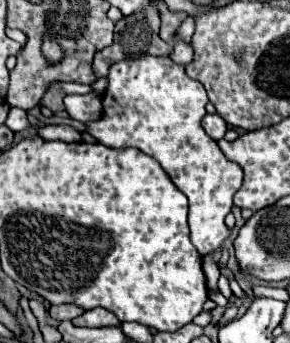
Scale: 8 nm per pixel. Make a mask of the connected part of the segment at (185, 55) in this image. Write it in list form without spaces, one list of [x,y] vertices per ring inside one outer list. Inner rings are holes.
[[[177,39],[177,43],[175,43],[175,49],[173,49],[173,53],[169,55],[173,61],[179,61],[181,65],[187,65],[189,61],[191,61],[191,55],[193,55],[193,49],[189,47],[189,45],[185,45],[183,41],[179,41]]]

